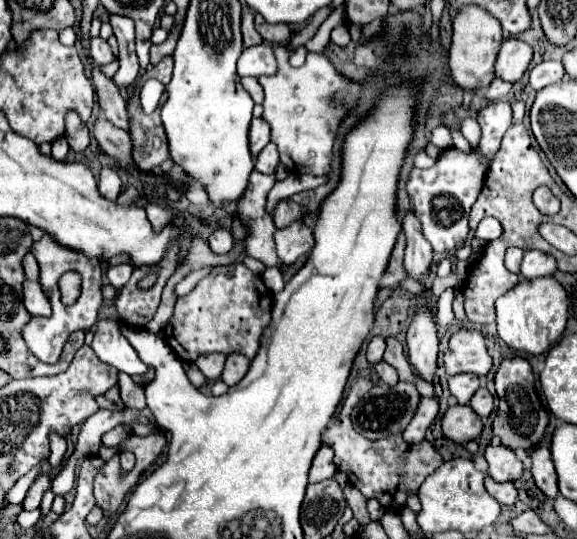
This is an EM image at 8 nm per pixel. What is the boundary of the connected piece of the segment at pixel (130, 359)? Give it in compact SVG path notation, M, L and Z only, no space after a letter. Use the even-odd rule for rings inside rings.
M101 319L95 329L95 339L91 343L91 349L95 355L113 365L117 371L123 371L131 377L135 375L145 375L147 365L139 359L139 355L133 351L129 341L119 333L117 323L111 319Z

